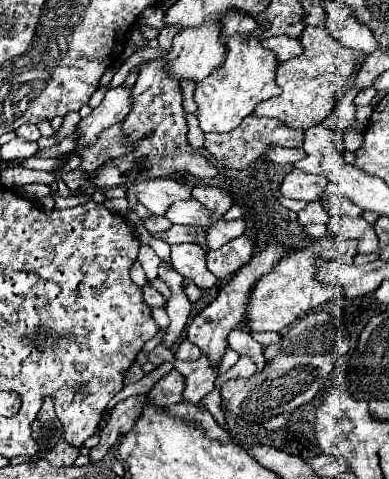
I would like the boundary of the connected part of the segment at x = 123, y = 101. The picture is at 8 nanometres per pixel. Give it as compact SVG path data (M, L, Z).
M117 86L117 88L109 88L107 90L103 102L97 108L93 108L93 112L87 118L83 118L81 124L77 126L77 132L81 134L79 136L79 146L91 146L91 144L95 144L97 136L105 128L109 128L109 126L125 120L125 114L129 114L129 110L131 110L131 106L129 106L129 94L131 94L131 88L125 88L125 86Z

